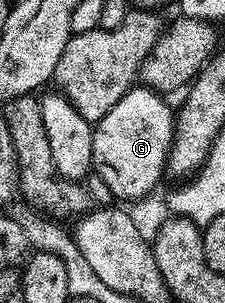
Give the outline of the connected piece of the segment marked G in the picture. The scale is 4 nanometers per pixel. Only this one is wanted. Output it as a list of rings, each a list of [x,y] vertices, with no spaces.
[[[133,87],[93,126],[91,167],[109,186],[116,201],[132,202],[152,195],[167,172],[167,156],[175,140],[176,113],[163,100],[166,99],[153,88]]]

